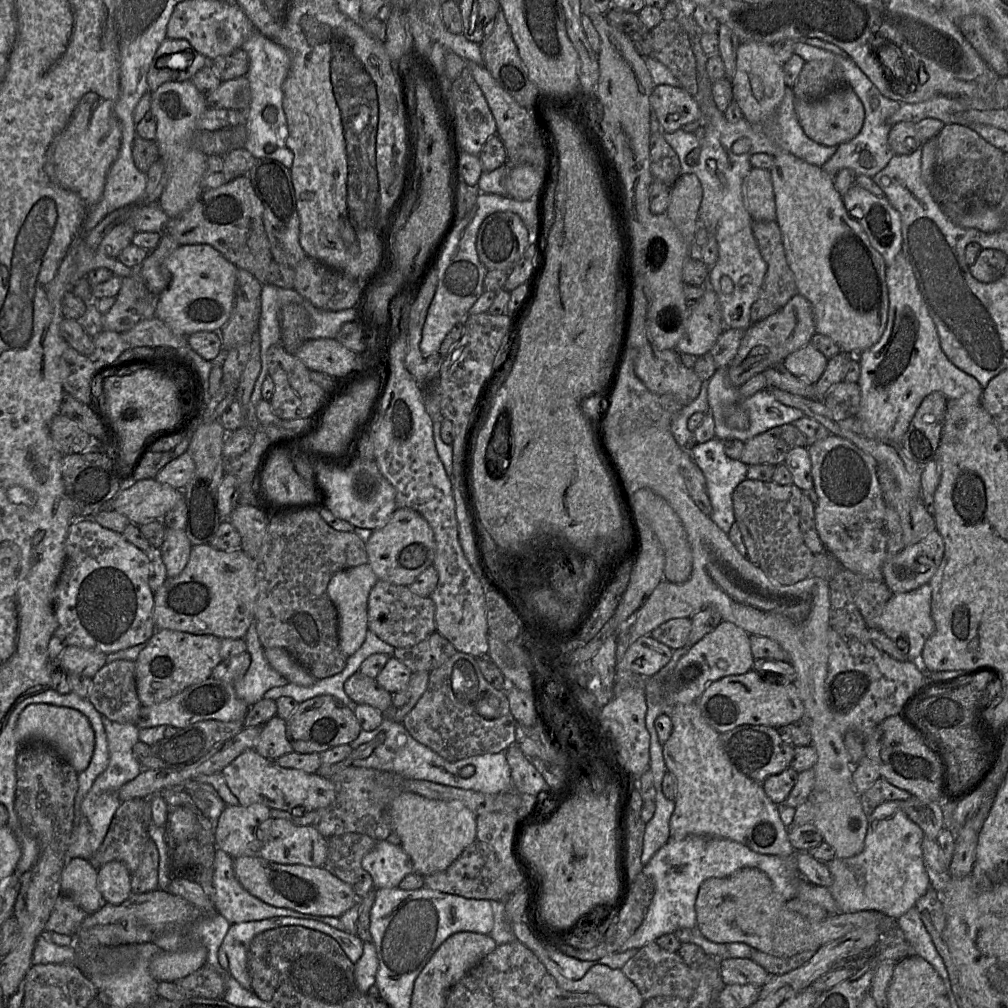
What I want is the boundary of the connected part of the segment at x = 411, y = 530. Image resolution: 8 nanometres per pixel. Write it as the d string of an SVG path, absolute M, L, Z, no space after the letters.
M397 508L388 522L373 531L366 542L368 564L380 580L410 586L416 577L433 564L436 543L425 518L411 508Z

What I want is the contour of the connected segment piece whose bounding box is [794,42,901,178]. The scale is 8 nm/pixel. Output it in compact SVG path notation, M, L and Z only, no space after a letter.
M805 42L797 43L794 53L801 56L806 62L813 60L831 60L842 71L845 85L851 87L863 104L865 119L860 132L851 140L838 146L835 154L822 166L822 169L834 177L841 169L852 169L856 175L865 175L870 178L887 166L893 152L888 144L890 132L889 119L896 112L901 102L881 95L874 84L861 71L848 55L837 55L828 50L809 45Z

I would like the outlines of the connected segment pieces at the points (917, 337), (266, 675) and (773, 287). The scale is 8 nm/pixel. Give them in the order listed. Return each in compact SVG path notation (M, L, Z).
M903 251L897 254L892 265L887 266L885 280L889 295L888 319L885 330L877 343L857 355L861 366L858 381L861 401L856 417L868 435L900 443L926 396L939 391L948 400L979 403L982 398L983 387L973 376L957 368L943 352L936 326L923 302L912 265Z
M256 603L254 617L245 635L245 642L247 651L251 655L251 664L244 677L235 682L234 688L238 697L248 706L252 706L263 699L269 689L289 683L269 664L264 655L264 648L256 630Z
M754 221L752 231L761 256L767 265L760 295L750 309L750 319L754 323L779 311L799 292L794 274L787 262L782 233L777 221Z

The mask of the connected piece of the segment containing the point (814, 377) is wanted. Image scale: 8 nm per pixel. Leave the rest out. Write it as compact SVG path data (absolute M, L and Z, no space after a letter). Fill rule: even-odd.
M808 343L789 354L782 363L792 374L814 385L825 371L828 359Z

